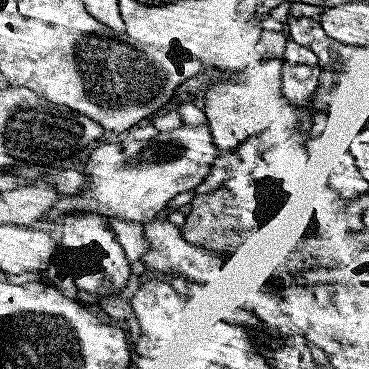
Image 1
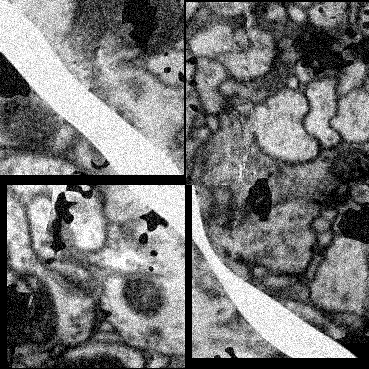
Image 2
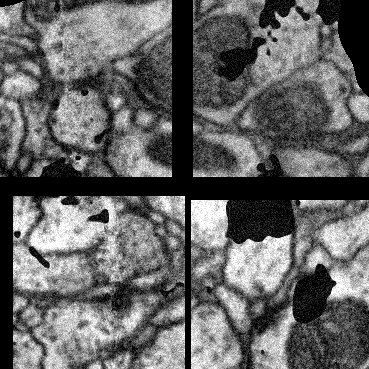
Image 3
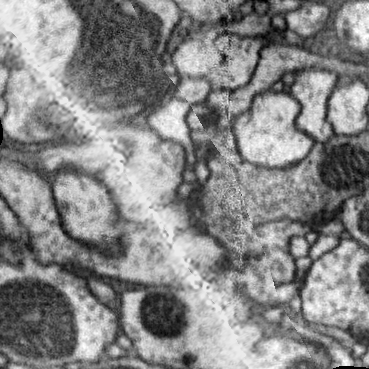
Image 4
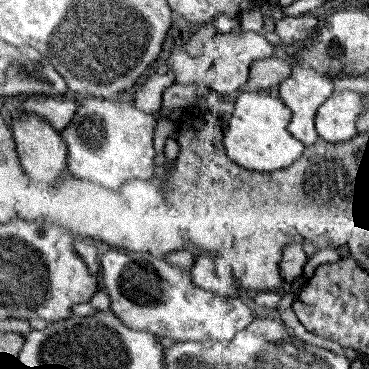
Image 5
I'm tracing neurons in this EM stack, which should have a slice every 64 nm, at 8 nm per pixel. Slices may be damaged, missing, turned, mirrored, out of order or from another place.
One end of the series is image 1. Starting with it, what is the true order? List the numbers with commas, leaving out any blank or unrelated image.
1, 3, 2, 4, 5

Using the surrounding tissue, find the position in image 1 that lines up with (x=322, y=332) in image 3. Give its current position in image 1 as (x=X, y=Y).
(x=51, y=335)

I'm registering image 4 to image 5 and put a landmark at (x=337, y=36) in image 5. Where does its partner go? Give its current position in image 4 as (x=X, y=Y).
(x=347, y=22)

